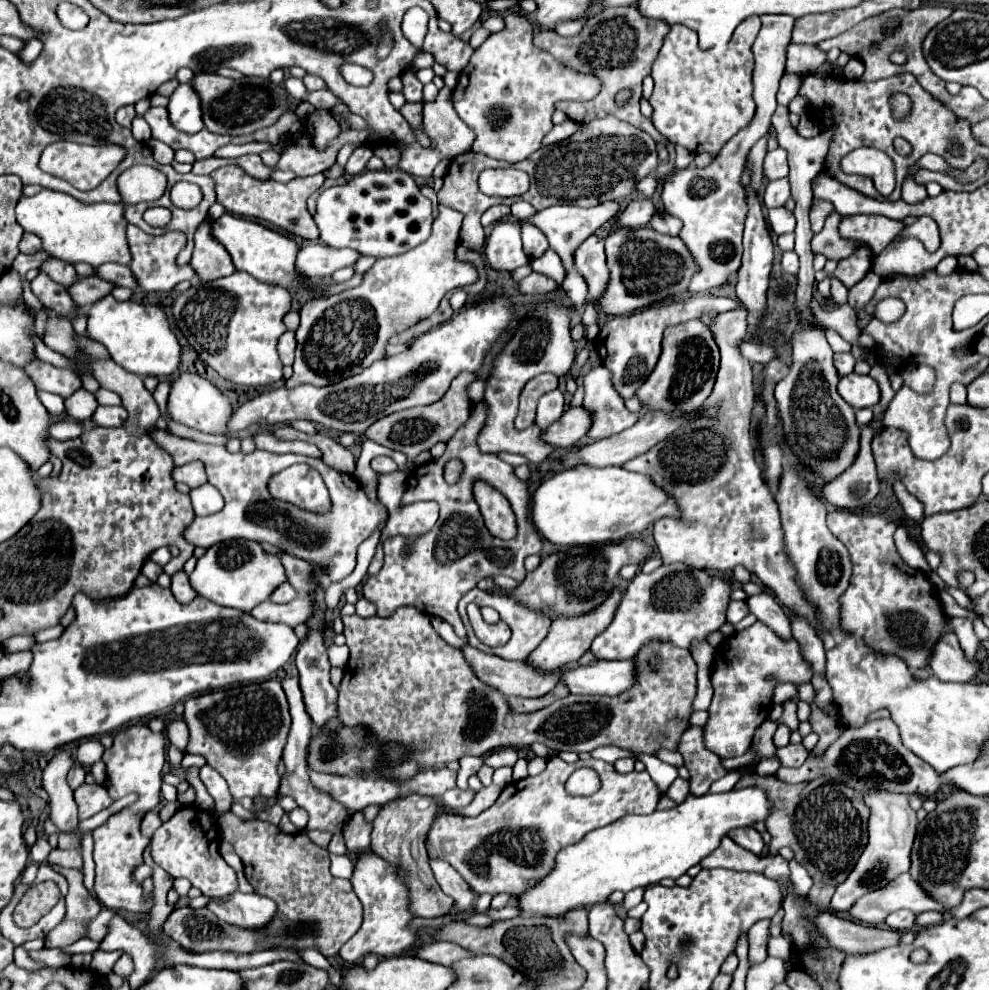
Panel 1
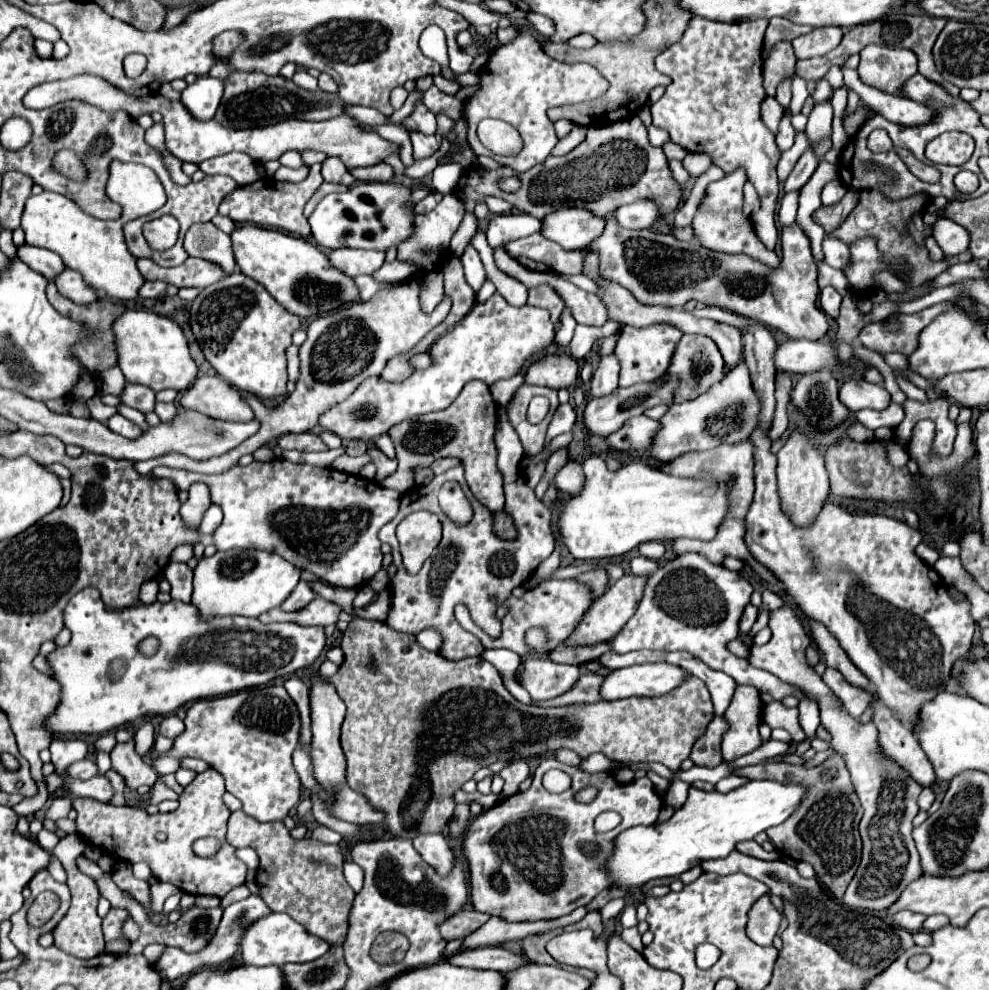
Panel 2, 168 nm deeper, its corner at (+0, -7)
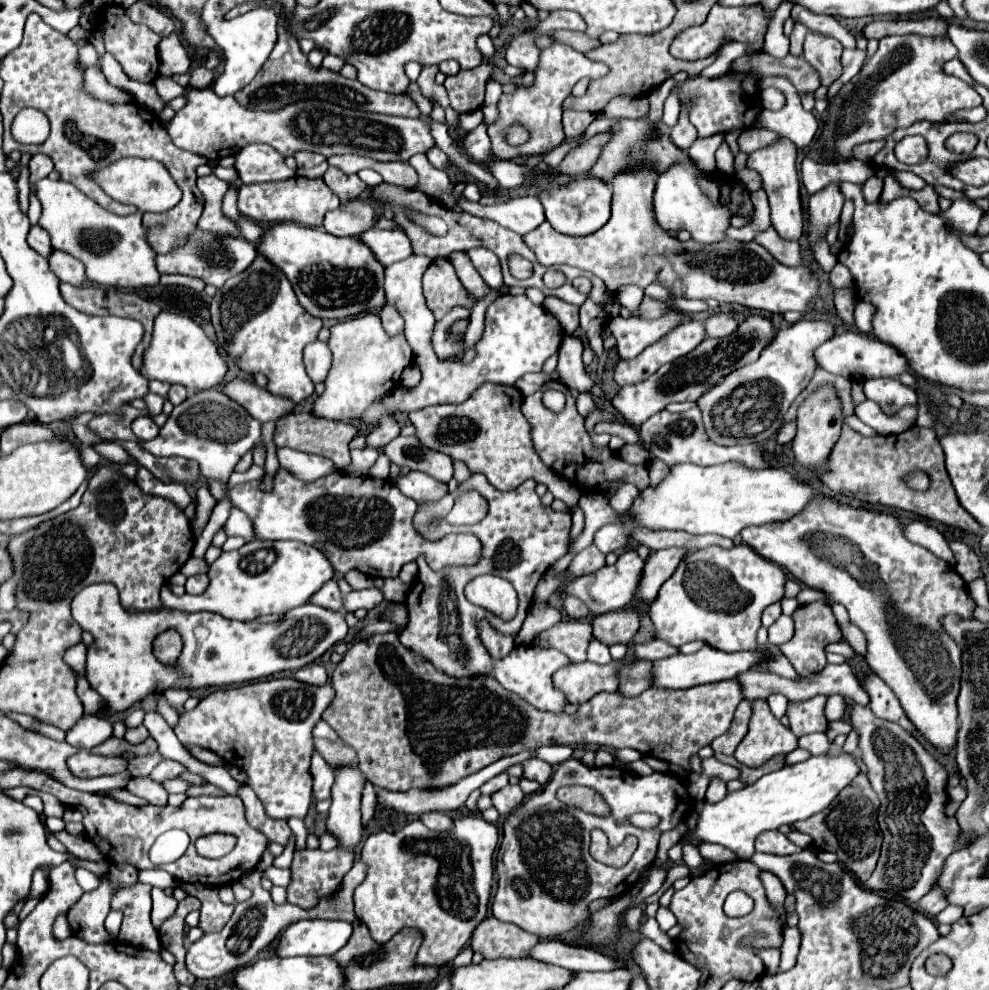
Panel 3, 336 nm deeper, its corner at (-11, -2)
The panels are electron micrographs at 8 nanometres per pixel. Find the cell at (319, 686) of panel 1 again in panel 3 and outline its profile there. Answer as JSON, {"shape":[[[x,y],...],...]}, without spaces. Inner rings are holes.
{"shape":[[[357,766],[335,770],[333,806],[327,818],[327,832],[333,834],[343,848],[355,848],[365,832],[361,822],[361,788],[365,784]]]}

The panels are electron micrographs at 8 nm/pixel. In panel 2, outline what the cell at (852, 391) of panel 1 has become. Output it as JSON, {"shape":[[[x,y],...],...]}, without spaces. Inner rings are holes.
{"shape":[[[852,377],[840,385],[840,401],[854,413],[860,409],[880,411],[888,407],[890,393],[882,385],[868,383],[862,377]]]}

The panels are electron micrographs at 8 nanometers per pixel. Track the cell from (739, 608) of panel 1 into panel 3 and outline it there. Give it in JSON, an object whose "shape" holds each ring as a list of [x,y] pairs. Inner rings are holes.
{"shape":[[[775,602],[775,604],[767,606],[765,612],[763,612],[763,626],[769,628],[779,616],[781,616],[781,602]]]}

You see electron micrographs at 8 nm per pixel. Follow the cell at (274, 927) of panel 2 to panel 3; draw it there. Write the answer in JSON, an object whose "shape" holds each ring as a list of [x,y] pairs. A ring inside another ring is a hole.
{"shape":[[[299,920],[279,936],[279,956],[331,956],[351,938],[353,926],[343,920]]]}

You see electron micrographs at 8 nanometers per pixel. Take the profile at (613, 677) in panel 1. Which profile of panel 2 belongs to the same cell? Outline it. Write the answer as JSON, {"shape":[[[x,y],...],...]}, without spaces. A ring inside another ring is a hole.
{"shape":[[[668,663],[630,665],[624,669],[610,671],[598,691],[604,701],[616,701],[634,695],[656,697],[678,687],[686,675],[688,671]]]}

